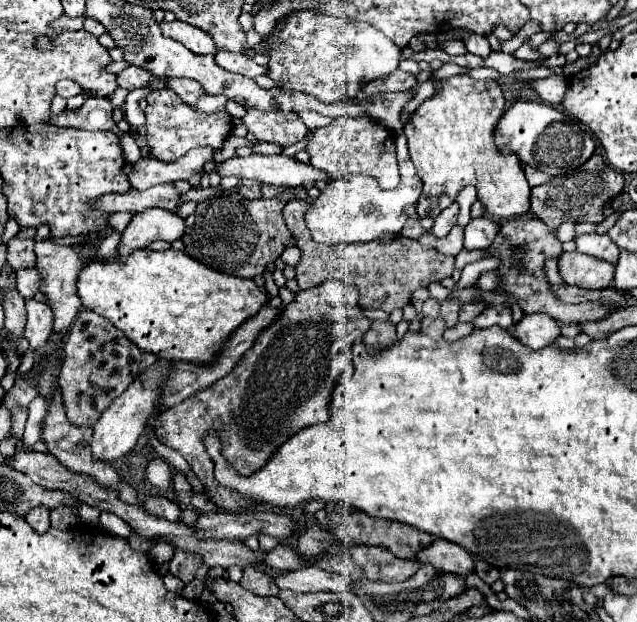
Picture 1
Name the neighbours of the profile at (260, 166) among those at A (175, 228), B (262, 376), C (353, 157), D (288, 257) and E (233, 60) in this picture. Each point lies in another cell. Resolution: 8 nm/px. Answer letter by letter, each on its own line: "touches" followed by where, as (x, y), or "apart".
A: apart
B: apart
C: touches (320, 169)
D: apart
E: apart

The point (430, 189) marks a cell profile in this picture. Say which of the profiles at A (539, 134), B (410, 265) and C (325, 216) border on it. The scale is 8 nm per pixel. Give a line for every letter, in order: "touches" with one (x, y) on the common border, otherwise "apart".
A: touches (498, 146)
B: apart
C: touches (414, 167)

